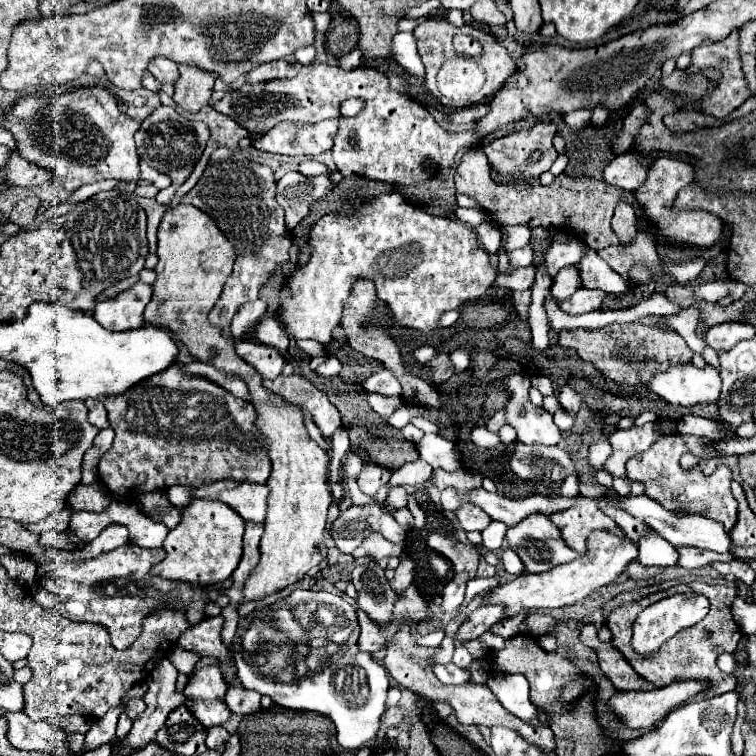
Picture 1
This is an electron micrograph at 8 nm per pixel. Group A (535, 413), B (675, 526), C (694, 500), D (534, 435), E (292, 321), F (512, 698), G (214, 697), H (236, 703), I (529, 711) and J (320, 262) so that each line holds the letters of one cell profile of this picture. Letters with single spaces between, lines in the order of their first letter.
A D
B
C
E J
F I
G
H

